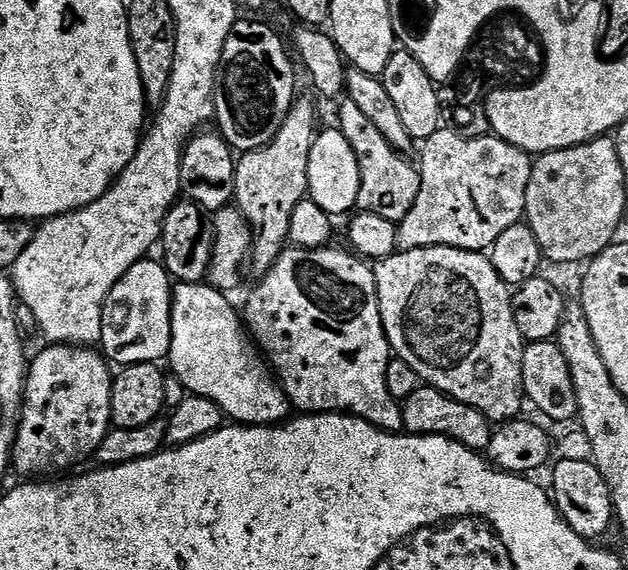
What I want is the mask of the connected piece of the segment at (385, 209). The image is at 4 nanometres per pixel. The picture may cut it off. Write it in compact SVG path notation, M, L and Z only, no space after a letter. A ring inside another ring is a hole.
M344 100L340 104L338 128L342 136L350 140L350 148L354 148L354 156L358 156L360 187L356 210L361 214L383 216L385 220L399 224L406 216L406 212L414 208L414 200L418 200L420 171L417 163L413 159L411 162L408 156L392 147L390 140L386 140L386 136L378 132L378 127L353 102Z

